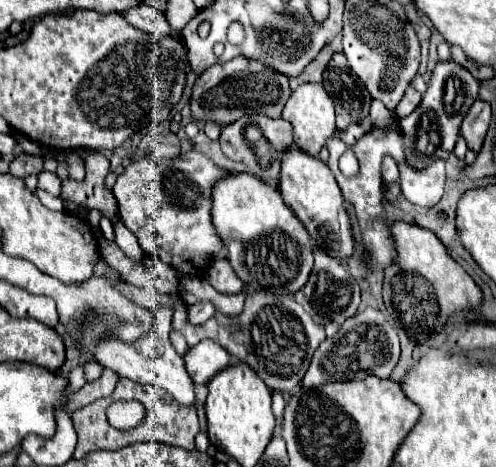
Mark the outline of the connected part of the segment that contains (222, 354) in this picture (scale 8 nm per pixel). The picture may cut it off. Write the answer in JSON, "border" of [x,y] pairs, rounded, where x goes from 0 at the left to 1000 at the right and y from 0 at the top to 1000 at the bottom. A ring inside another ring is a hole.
{"border":[[[407,728],[371,762],[375,797],[391,822],[415,822],[431,801],[464,779],[464,758],[431,728]]]}

